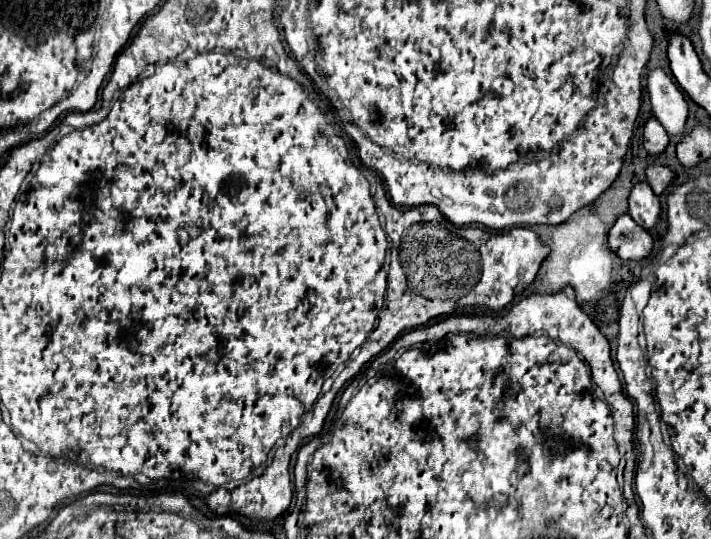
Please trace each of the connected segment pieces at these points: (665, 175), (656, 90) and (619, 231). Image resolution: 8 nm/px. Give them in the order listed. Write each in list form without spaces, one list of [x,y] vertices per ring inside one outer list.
[[[662,165],[648,167],[646,177],[648,177],[648,183],[650,183],[650,187],[654,189],[656,195],[662,195],[670,187],[670,183],[674,181],[674,173],[668,167],[662,167]]]
[[[652,69],[648,75],[648,93],[652,113],[668,135],[682,135],[688,119],[688,103],[684,101],[678,85],[664,71]]]
[[[622,215],[608,235],[610,249],[624,261],[640,261],[652,253],[654,239],[630,215]]]

